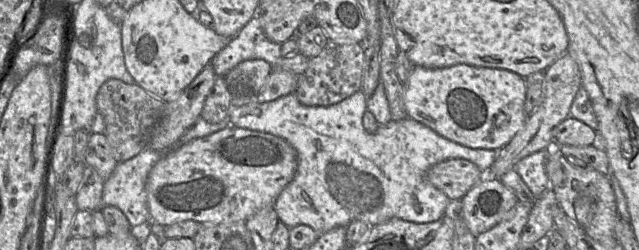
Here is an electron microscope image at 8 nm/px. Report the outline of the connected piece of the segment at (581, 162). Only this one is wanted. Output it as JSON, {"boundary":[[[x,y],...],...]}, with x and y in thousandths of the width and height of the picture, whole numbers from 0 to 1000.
{"boundary":[[[876,580],[876,612],[892,656],[903,672],[930,676],[945,700],[956,700],[948,608],[934,596],[928,580]]]}

